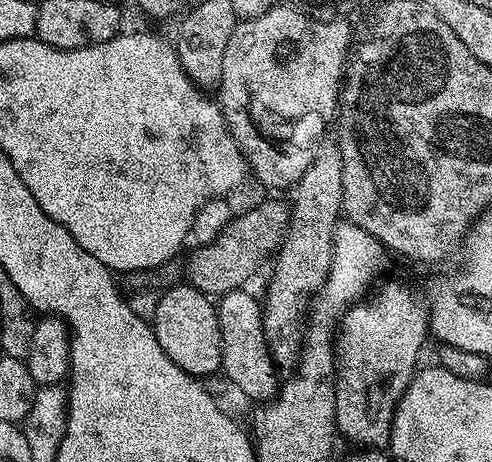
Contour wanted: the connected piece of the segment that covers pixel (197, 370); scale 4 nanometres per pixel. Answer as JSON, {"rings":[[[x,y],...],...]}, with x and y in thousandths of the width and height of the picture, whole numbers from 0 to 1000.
{"rings":[[[378,610],[358,615],[354,623],[339,626],[337,632],[325,639],[319,654],[319,671],[311,686],[311,708],[327,758],[352,786],[368,792],[368,801],[376,801],[382,810],[398,818],[423,818],[421,814],[433,812],[435,805],[443,807],[451,799],[449,714],[441,706],[437,658],[431,643],[419,641],[415,632],[402,632]]]}

